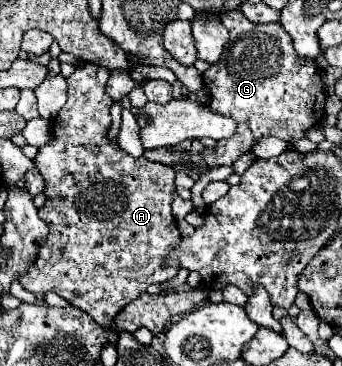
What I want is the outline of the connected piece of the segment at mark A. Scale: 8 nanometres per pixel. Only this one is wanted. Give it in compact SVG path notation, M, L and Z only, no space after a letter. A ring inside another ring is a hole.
M85 63L67 77L69 99L53 119L51 141L37 151L35 169L45 179L45 207L39 211L49 225L49 235L41 245L33 265L19 277L21 285L39 295L53 291L71 305L89 313L101 327L113 327L115 315L133 299L137 299L149 285L163 283L177 275L173 267L165 267L167 249L181 239L177 221L171 215L171 201L175 193L175 171L169 165L135 159L121 151L117 143L109 143L107 131L111 127L109 109L113 99L105 93L109 69Z

